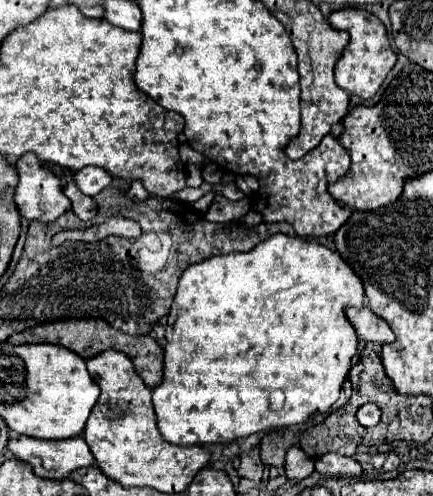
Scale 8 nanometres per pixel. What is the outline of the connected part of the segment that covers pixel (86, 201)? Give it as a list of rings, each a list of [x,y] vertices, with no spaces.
[[[68,184],[66,188],[64,188],[64,194],[68,196],[68,200],[72,202],[72,212],[80,218],[80,220],[84,220],[84,222],[90,222],[94,216],[96,216],[96,204],[94,204],[94,200],[90,198],[90,196],[84,196],[82,192],[78,192],[78,188],[74,186],[74,184]]]

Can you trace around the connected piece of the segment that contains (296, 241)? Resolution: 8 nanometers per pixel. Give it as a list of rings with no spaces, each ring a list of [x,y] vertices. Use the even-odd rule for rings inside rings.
[[[274,234],[268,240],[260,242],[256,248],[252,248],[250,252],[232,252],[226,256],[214,256],[214,258],[206,258],[198,264],[188,266],[180,278],[178,292],[174,296],[174,304],[168,314],[166,346],[164,346],[164,378],[162,378],[162,384],[152,390],[152,402],[154,402],[160,434],[168,442],[180,444],[180,446],[232,442],[236,438],[250,436],[260,430],[294,426],[294,424],[306,422],[312,414],[326,412],[338,400],[340,388],[352,368],[352,358],[358,346],[356,332],[346,318],[346,308],[348,306],[360,308],[364,306],[364,300],[366,300],[366,294],[364,294],[364,286],[360,278],[356,276],[356,272],[352,272],[352,268],[340,258],[336,250],[330,250],[318,242],[306,242],[304,238],[288,236],[288,234]],[[274,390],[284,390],[286,394],[286,402],[282,410],[270,408],[270,394]]]

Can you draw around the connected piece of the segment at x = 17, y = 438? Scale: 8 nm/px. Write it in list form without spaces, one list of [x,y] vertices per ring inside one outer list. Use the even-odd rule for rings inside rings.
[[[10,434],[8,440],[8,450],[28,462],[34,468],[34,474],[40,478],[50,478],[50,480],[64,480],[68,478],[76,468],[84,468],[84,466],[92,466],[94,464],[94,456],[86,444],[86,440],[82,436],[76,438],[68,438],[68,440],[36,440],[30,436],[20,436],[20,434]]]

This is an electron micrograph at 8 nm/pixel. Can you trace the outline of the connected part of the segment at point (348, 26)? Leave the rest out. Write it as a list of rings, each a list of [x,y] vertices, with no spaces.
[[[362,8],[334,10],[328,16],[328,22],[332,28],[346,30],[350,34],[350,42],[344,48],[344,52],[336,64],[336,84],[340,88],[344,88],[348,94],[354,94],[360,98],[372,98],[378,92],[380,84],[384,82],[386,74],[396,64],[396,54],[390,48],[384,24],[374,14],[370,14]]]

